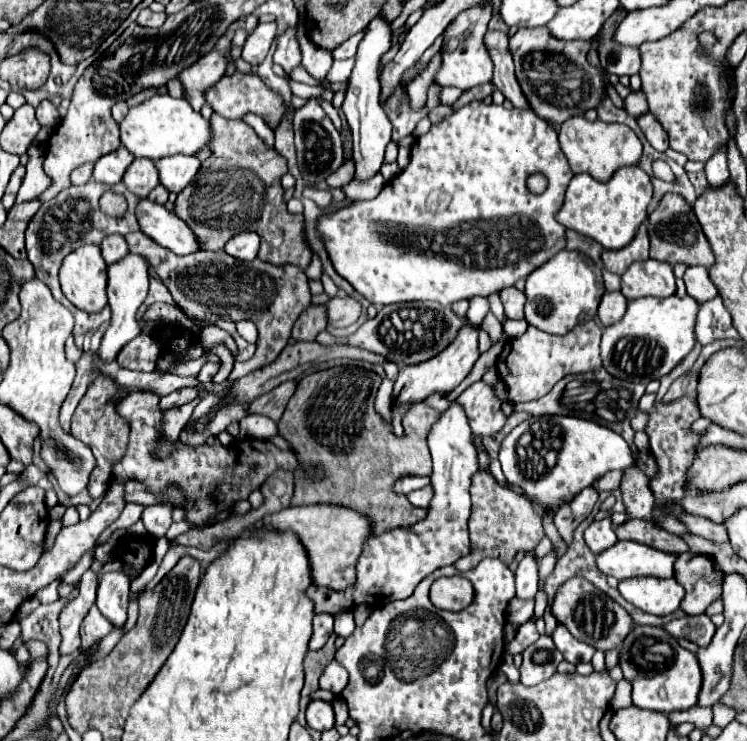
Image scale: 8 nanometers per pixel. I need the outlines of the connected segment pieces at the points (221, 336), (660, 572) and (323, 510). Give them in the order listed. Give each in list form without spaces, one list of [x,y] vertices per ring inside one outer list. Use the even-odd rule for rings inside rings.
[[[214,324],[212,326],[206,326],[204,328],[204,350],[208,350],[216,342],[226,342],[226,346],[232,350],[232,354],[236,354],[236,344],[234,344],[234,340],[224,330],[220,330]]]
[[[616,542],[596,556],[598,568],[618,580],[636,576],[674,578],[674,562],[676,554],[660,552],[636,542]]]
[[[312,504],[312,506],[290,506],[278,514],[266,516],[264,522],[278,530],[292,528],[302,544],[308,548],[312,564],[312,580],[316,586],[326,586],[336,592],[352,586],[356,582],[356,560],[364,550],[364,540],[372,536],[372,520],[356,512],[354,508],[332,506],[332,504]]]

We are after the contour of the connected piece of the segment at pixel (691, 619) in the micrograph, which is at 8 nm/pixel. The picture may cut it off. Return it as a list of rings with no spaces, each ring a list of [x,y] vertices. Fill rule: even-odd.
[[[706,614],[700,616],[684,616],[678,620],[670,620],[668,624],[662,626],[668,634],[674,638],[688,638],[690,642],[698,644],[700,648],[706,648],[716,632],[716,626]]]

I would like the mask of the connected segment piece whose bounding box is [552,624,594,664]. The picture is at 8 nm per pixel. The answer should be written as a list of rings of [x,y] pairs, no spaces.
[[[558,624],[556,630],[552,632],[552,640],[556,644],[556,648],[564,654],[564,660],[572,662],[572,664],[578,664],[578,662],[588,662],[594,654],[594,648],[584,644],[584,642],[578,642],[570,632],[568,628],[564,628],[564,624]]]

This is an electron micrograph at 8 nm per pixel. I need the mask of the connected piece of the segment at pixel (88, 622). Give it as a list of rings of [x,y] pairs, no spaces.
[[[92,606],[90,612],[86,614],[86,618],[82,620],[82,626],[80,626],[82,648],[88,648],[92,642],[104,638],[110,630],[112,630],[112,624],[108,624],[108,620],[104,620],[100,610],[96,606]]]

